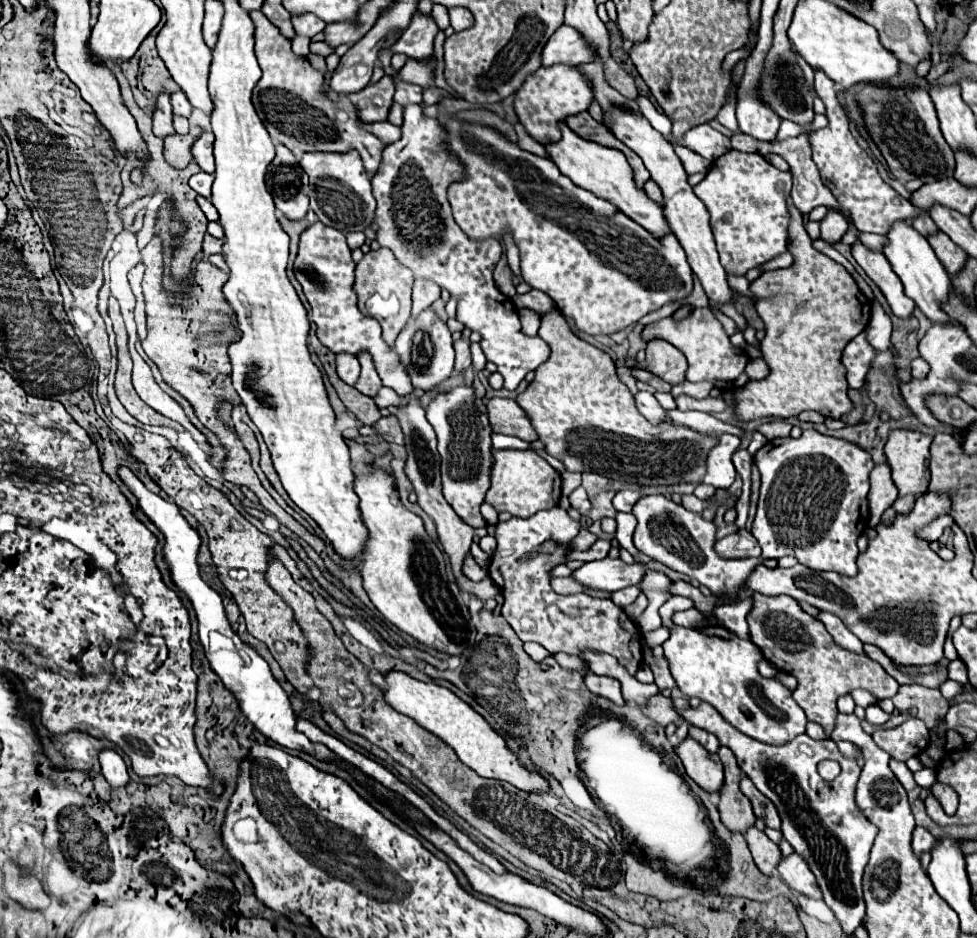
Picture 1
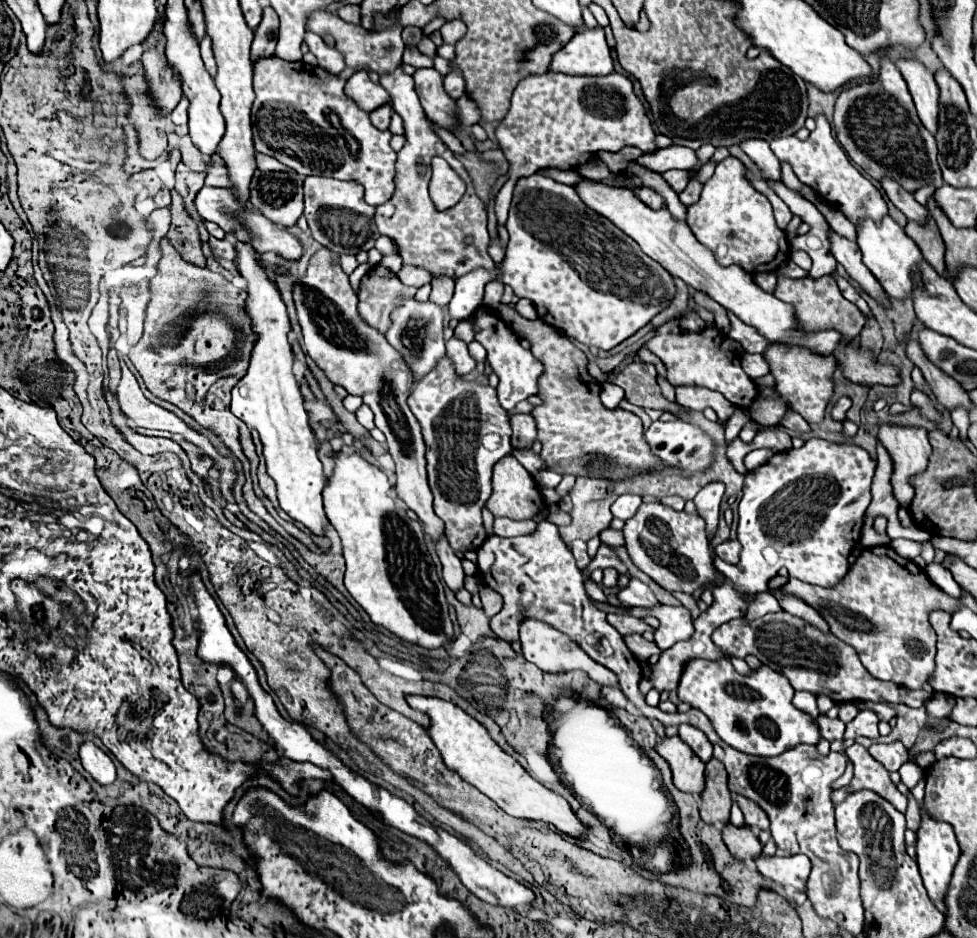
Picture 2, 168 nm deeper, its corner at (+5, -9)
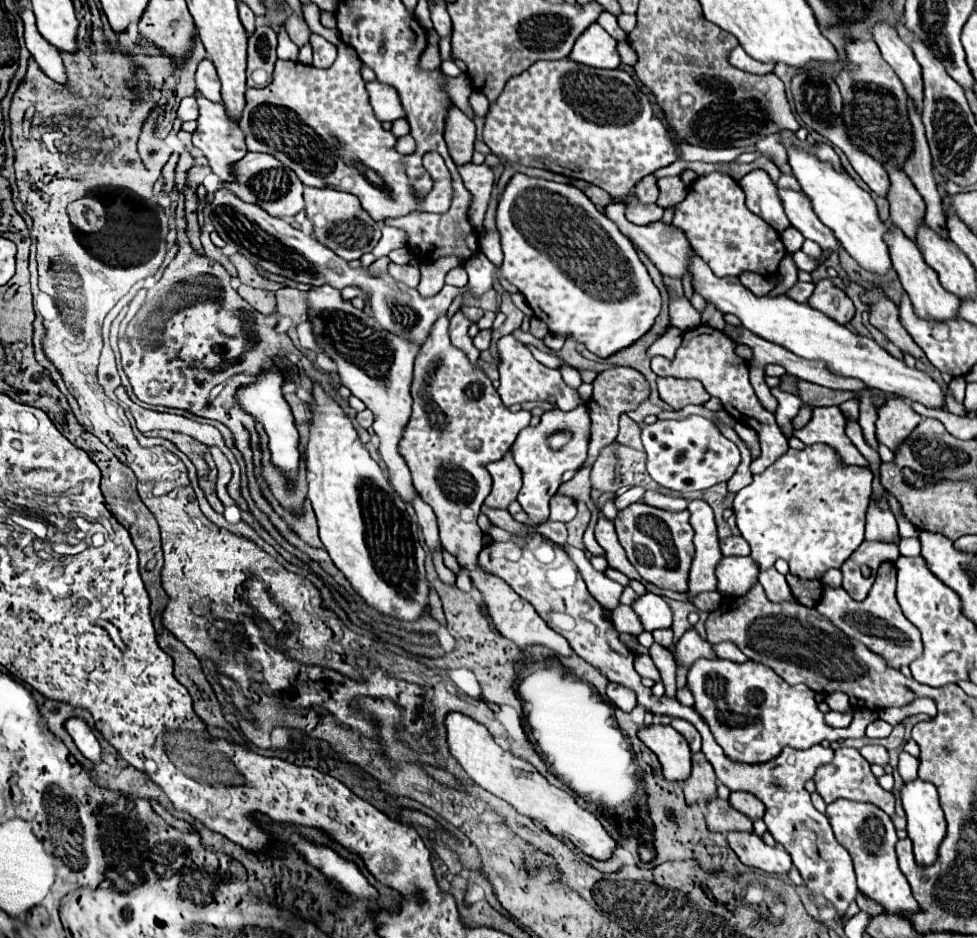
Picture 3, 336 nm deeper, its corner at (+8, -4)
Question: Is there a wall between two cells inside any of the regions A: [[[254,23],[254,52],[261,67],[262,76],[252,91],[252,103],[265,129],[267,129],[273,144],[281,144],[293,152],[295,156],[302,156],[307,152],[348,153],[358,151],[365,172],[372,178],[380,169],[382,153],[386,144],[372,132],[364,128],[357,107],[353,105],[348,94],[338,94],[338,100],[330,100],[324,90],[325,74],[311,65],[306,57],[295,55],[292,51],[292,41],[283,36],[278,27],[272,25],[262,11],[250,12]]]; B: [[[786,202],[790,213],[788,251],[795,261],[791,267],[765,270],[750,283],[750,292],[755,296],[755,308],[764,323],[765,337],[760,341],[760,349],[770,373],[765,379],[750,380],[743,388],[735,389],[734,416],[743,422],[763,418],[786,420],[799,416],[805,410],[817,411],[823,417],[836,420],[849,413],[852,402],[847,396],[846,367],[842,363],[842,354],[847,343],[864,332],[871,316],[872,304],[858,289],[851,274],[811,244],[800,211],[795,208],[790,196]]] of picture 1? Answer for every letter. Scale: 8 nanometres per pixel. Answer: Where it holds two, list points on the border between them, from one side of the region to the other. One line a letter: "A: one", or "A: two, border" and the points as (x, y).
A: one
B: one

